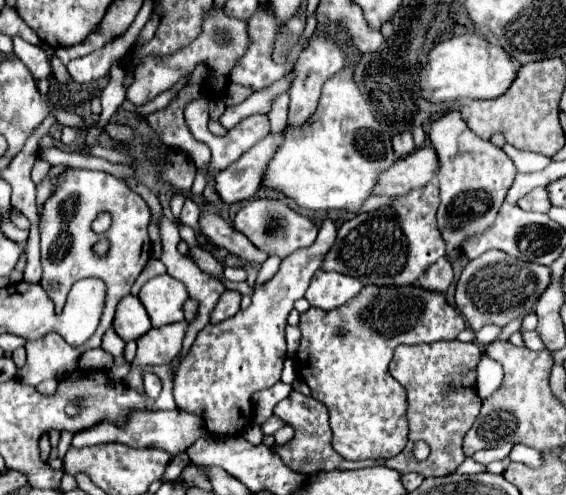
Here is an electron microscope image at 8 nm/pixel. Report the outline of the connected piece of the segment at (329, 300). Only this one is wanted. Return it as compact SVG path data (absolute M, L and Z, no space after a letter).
M318 270L306 290L306 300L310 306L322 308L322 310L332 310L342 304L346 304L356 292L360 292L362 284L346 274L340 272L326 272Z

